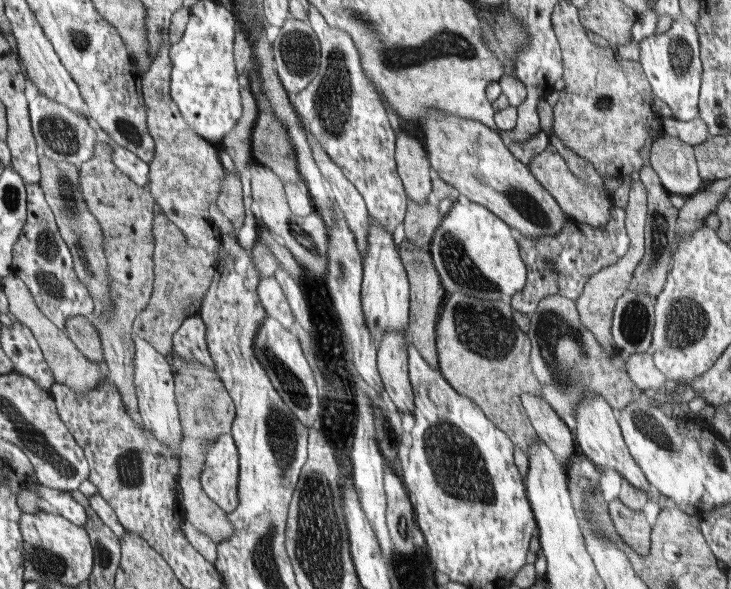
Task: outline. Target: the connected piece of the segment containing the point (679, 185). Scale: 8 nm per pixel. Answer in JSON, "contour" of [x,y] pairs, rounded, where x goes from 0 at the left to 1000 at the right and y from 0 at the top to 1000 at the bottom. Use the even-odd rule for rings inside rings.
{"contour":[[[925,233],[896,238],[891,253],[891,278],[904,302],[906,316],[919,329],[945,333],[960,319],[948,248]]]}

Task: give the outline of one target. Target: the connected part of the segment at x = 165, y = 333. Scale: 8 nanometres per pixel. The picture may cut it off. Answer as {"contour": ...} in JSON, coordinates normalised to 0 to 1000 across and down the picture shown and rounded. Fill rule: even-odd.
{"contour":[[[216,353],[212,363],[212,475],[208,480],[205,509],[190,537],[183,543],[185,570],[200,577],[213,598],[227,606],[235,599],[238,570],[250,547],[260,537],[269,535],[280,499],[289,489],[291,470],[298,457],[293,450],[293,435],[272,418],[256,413],[249,389],[238,380]]]}

